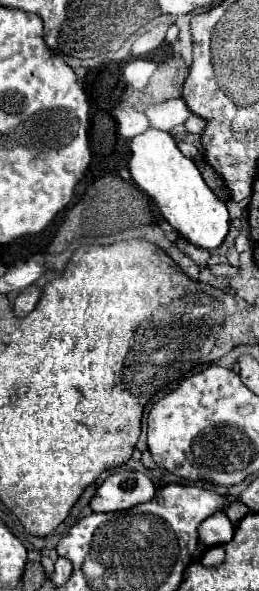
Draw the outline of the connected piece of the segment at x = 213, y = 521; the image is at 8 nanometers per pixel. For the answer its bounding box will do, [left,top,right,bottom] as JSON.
[199,511,235,547]

